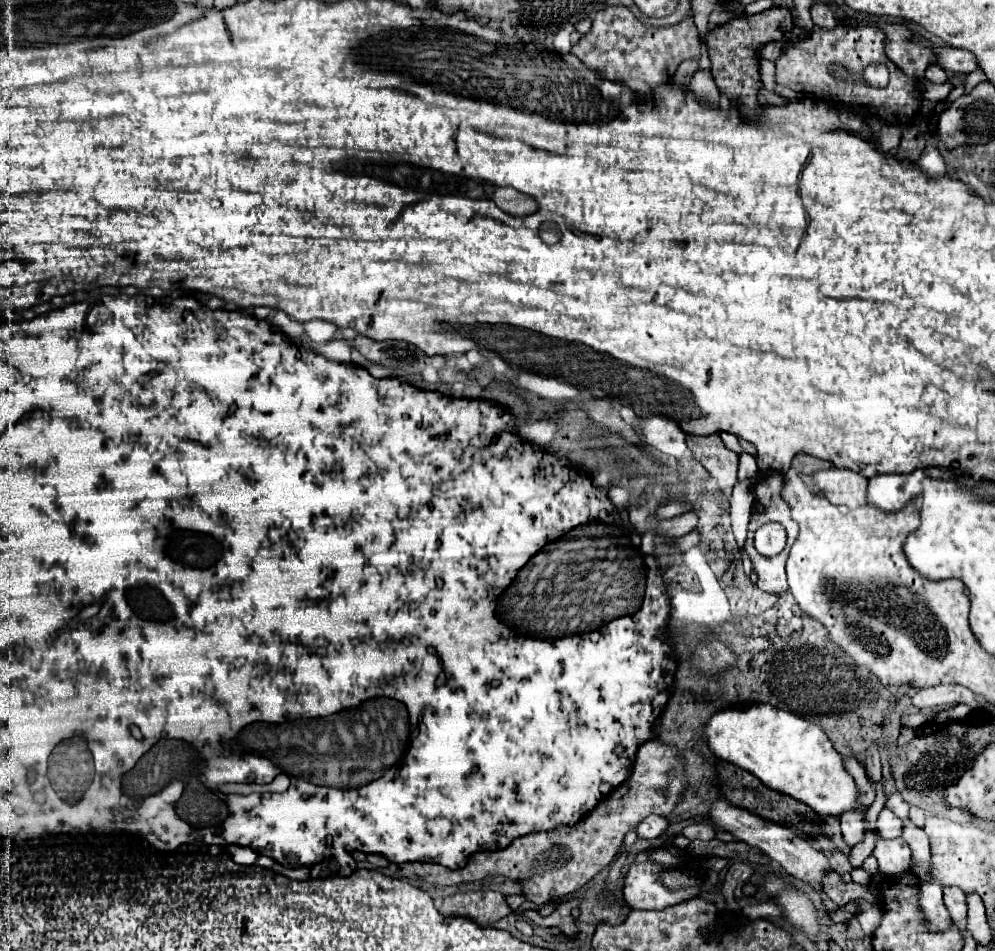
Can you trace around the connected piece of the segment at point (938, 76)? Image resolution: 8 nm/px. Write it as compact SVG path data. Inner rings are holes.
M936 63L926 69L924 77L926 77L928 81L932 81L932 83L944 83L944 81L948 79L948 77L946 77L946 71L944 71L940 65L936 65Z

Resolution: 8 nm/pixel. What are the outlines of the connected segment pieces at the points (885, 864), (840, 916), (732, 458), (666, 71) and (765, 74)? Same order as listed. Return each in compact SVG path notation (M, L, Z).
M906 841L876 843L872 855L878 859L880 871L884 875L896 875L910 865L910 847Z
M848 903L844 907L838 907L836 911L832 911L828 917L832 919L832 923L840 923L840 921L850 921L856 913L856 905L854 903Z
M688 435L688 449L704 465L704 469L716 479L720 491L730 497L738 481L738 455L724 447L720 435L694 437Z
M604 7L604 11L596 13L596 19L592 23L592 29L572 47L572 53L586 63L592 71L602 73L602 77L612 79L612 81L624 81L630 89L638 91L640 95L644 95L648 89L658 87L668 83L668 77L674 75L674 71L678 69L678 65L686 59L696 59L700 57L700 37L696 31L694 21L688 17L678 25L672 27L652 27L646 25L642 21L638 21L632 11L628 11L628 7Z
M760 59L760 79L768 91L774 91L774 61Z

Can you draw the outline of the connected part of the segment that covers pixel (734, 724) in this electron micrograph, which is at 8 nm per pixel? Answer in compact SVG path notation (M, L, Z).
M768 703L748 709L730 709L714 715L704 731L710 749L720 759L756 775L766 787L806 803L818 815L842 815L858 807L856 783L844 769L842 757L832 747L826 733L794 713L776 709Z

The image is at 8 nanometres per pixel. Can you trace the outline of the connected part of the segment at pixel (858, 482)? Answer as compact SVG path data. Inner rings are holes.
M832 467L812 475L812 481L824 491L824 496L833 505L844 505L850 509L866 505L868 479L864 475Z

